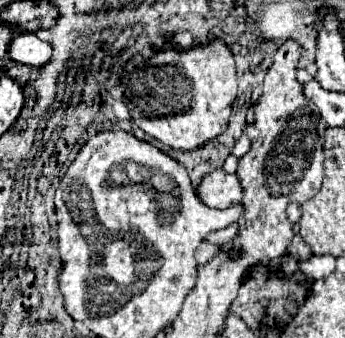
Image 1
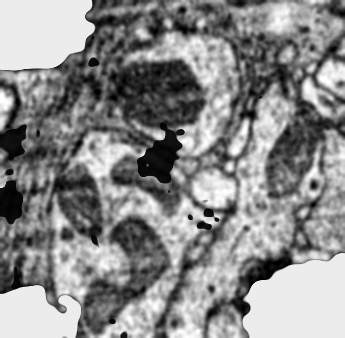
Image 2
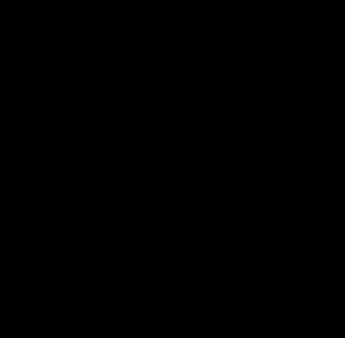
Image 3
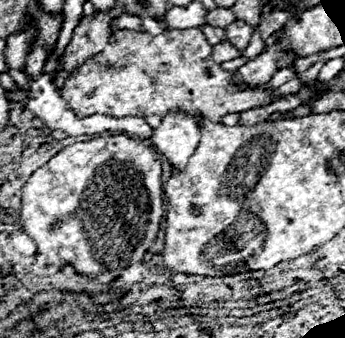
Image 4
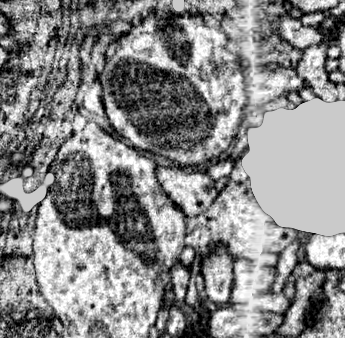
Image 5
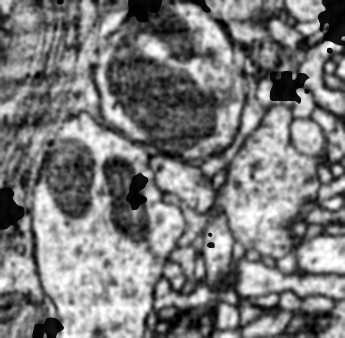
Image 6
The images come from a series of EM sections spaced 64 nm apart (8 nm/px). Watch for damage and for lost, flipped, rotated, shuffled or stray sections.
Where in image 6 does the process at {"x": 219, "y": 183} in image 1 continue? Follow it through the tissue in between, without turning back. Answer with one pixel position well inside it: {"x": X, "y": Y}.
{"x": 171, "y": 176}

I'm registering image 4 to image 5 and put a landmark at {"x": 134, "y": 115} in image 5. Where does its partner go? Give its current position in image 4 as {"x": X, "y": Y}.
{"x": 136, "y": 231}

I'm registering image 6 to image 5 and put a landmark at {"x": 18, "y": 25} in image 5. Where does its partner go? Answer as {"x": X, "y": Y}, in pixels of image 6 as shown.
{"x": 18, "y": 18}

